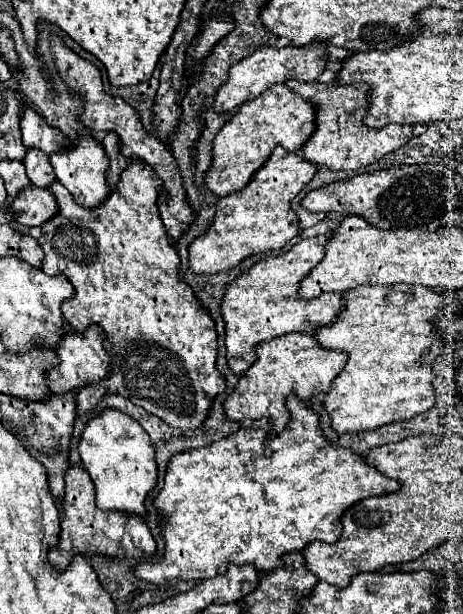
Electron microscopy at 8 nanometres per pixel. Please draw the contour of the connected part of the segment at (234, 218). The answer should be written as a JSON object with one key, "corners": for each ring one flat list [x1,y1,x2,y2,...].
{"corners":[[278,148,272,152,270,160,254,174,250,184,244,190,238,190,234,194,224,196,218,206,216,206,216,216,212,220,212,226,208,232,200,238,196,238,190,244,190,270,196,274,214,274,214,272,224,272,230,268,236,268,244,258,252,254,262,254,262,252,274,252,280,250,288,240,298,236,300,226,298,226,298,216,292,212,290,202,296,198,298,192,304,190,304,186,314,178,318,172,318,166,302,158,300,154,288,152,284,148]]}

